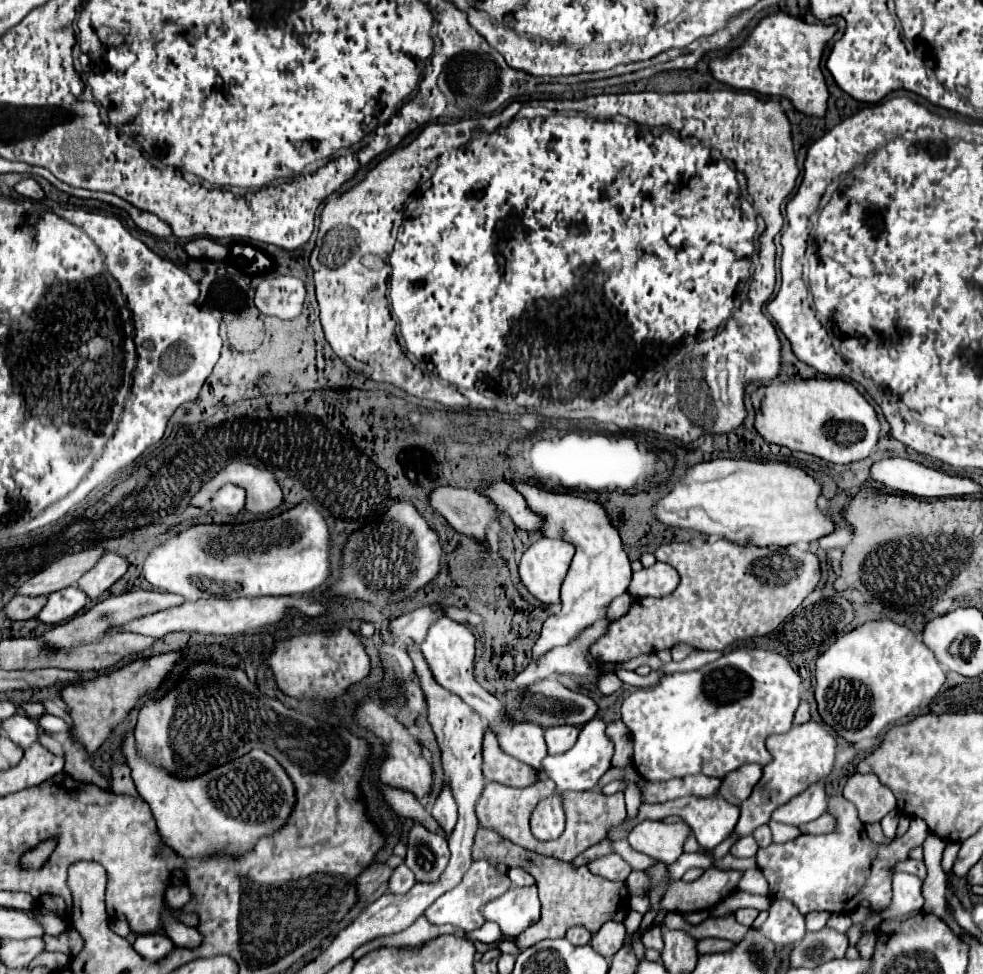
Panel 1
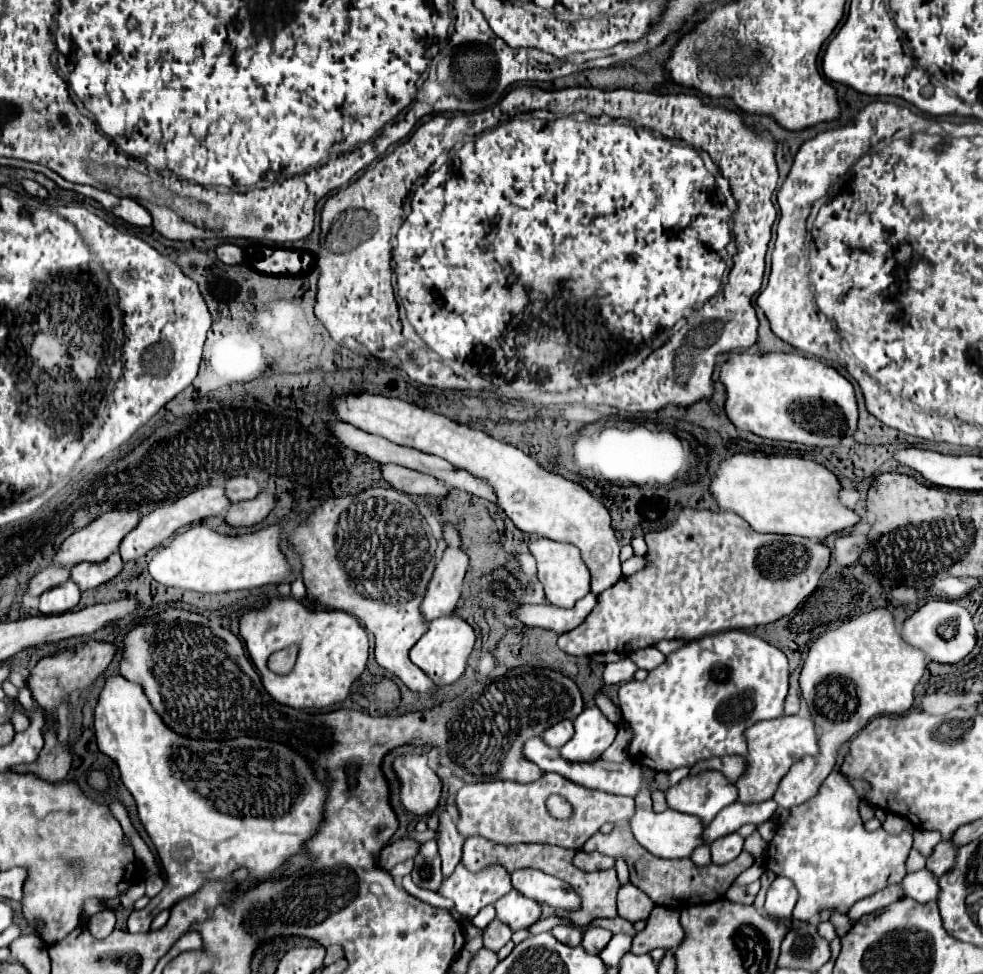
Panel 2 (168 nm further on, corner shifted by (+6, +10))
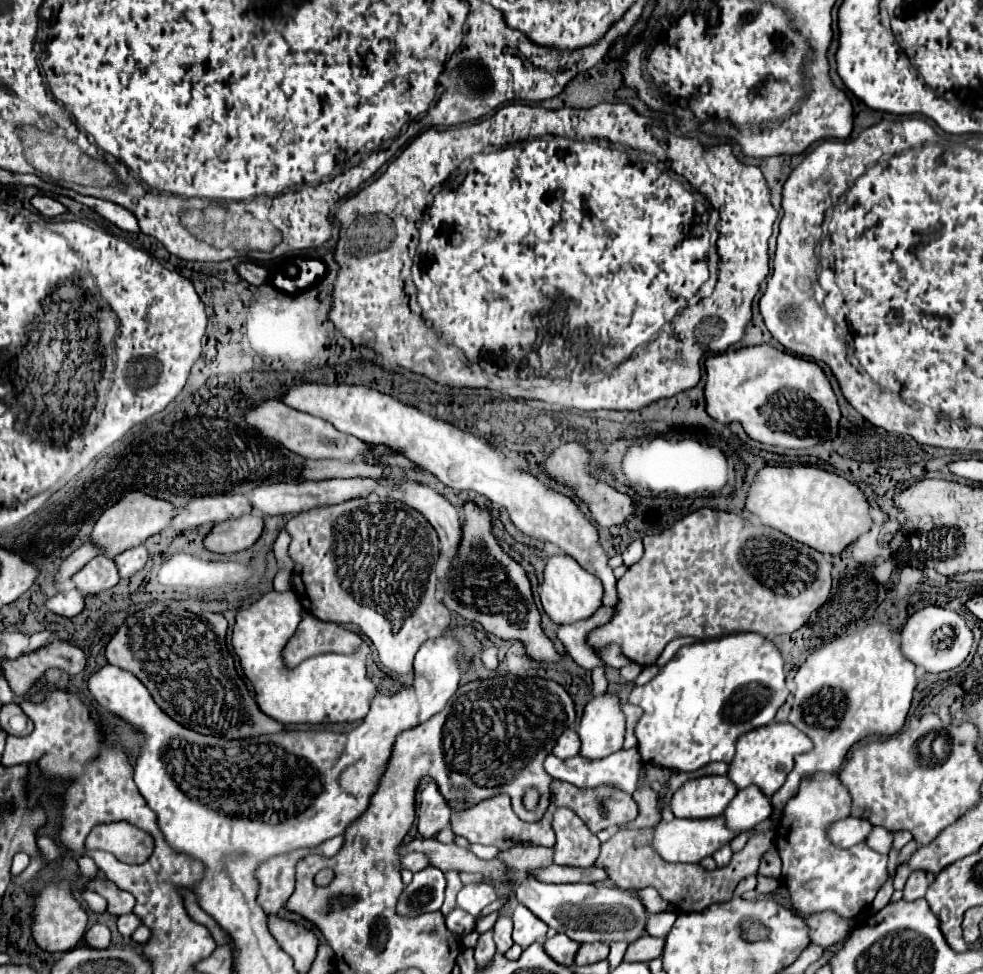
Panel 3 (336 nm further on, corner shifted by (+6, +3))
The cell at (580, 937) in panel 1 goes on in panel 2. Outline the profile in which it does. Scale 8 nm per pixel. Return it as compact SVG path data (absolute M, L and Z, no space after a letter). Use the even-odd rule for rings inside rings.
M556 925L552 929L552 935L566 945L580 945L580 941L582 941L582 931L568 927L568 925Z

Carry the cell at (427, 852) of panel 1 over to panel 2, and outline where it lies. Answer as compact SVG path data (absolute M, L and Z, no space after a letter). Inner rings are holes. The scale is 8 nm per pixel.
M434 839L420 845L414 857L414 869L410 875L418 887L438 891L444 875L440 871L440 853L438 853L438 845Z

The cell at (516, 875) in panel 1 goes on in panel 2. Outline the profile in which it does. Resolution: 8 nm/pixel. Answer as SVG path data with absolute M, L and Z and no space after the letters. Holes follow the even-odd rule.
M516 869L512 873L512 885L522 895L532 897L538 903L548 903L562 909L578 909L576 893L572 893L562 879L546 875L538 869Z

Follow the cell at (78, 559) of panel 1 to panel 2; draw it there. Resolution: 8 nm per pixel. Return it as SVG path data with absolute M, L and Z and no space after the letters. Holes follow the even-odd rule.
M110 511L98 517L98 521L86 525L78 533L70 535L52 563L60 567L74 567L82 561L102 561L110 553L118 551L120 541L138 523L140 515L134 511Z

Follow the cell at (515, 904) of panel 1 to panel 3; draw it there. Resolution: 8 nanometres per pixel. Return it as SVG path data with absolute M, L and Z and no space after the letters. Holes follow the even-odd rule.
M522 904L516 906L512 920L514 920L514 936L512 938L522 948L528 948L534 942L542 944L546 940L548 926L542 920L538 920L538 916L534 916L526 906L522 906Z

